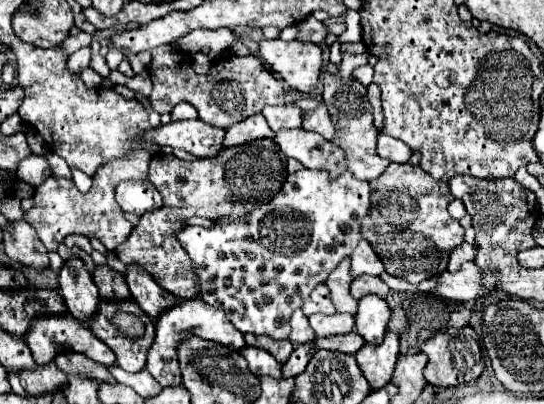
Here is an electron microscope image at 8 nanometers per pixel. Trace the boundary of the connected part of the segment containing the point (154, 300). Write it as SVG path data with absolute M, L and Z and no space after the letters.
M137 263L125 267L125 281L129 285L131 297L141 305L141 309L151 319L157 317L157 311L161 311L161 307L173 307L173 303L177 303L177 297L161 289L155 283L153 275L147 273L143 267L139 267Z

